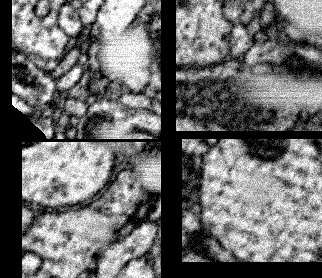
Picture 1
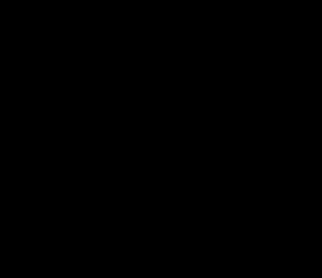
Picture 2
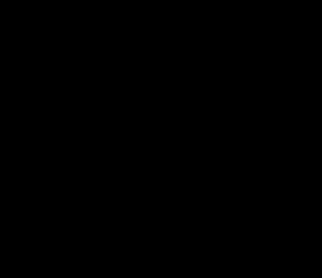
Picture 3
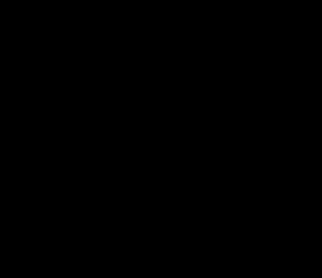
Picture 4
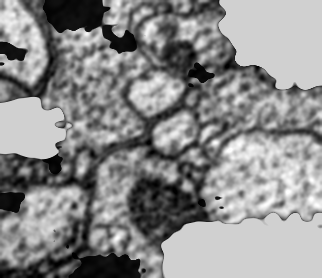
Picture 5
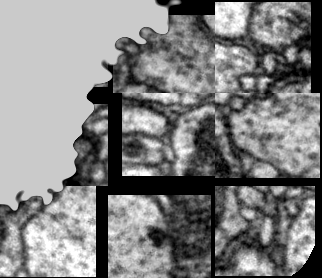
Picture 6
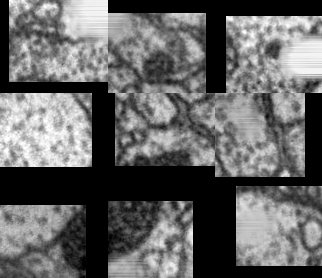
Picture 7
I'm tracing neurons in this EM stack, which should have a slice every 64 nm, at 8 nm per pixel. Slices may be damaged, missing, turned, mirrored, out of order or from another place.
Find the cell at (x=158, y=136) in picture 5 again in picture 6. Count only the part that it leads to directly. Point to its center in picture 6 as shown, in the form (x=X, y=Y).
(x=126, y=118)

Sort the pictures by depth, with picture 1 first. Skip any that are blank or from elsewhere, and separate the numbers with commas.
1, 6, 7, 5

